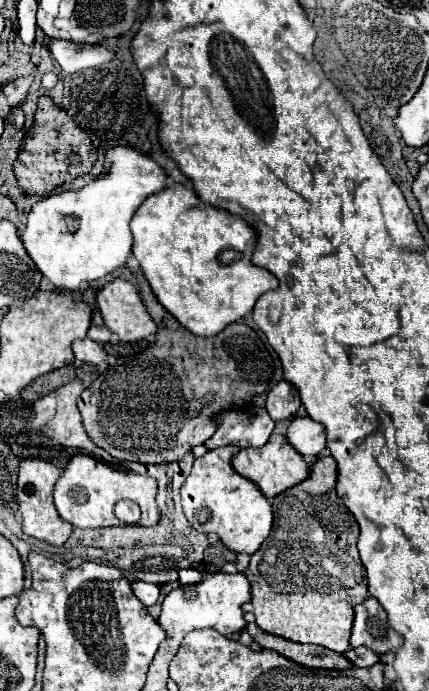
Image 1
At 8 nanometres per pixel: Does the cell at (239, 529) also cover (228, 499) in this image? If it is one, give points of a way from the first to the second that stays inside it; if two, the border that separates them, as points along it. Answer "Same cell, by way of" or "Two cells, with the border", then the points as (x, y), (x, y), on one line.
Same cell, by way of (240, 513)

